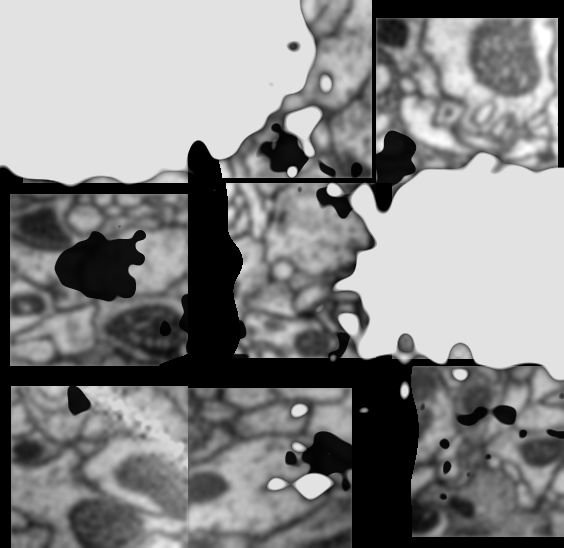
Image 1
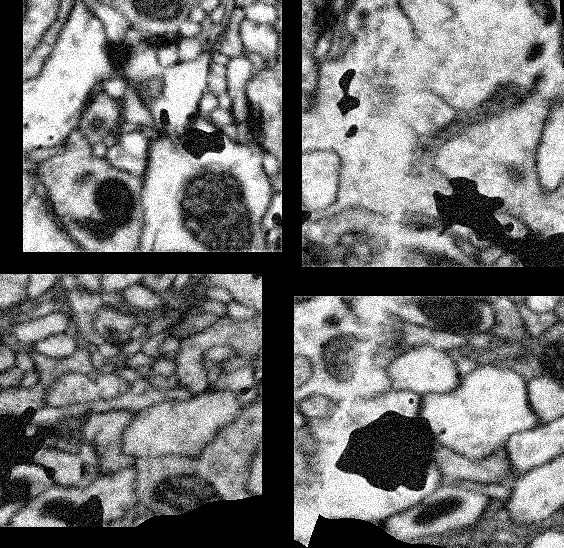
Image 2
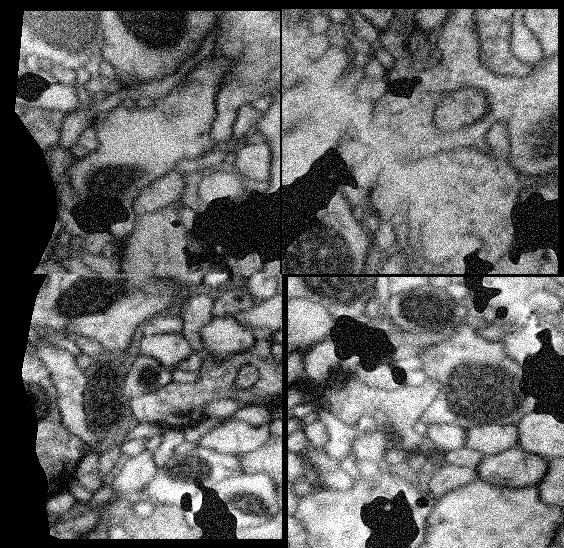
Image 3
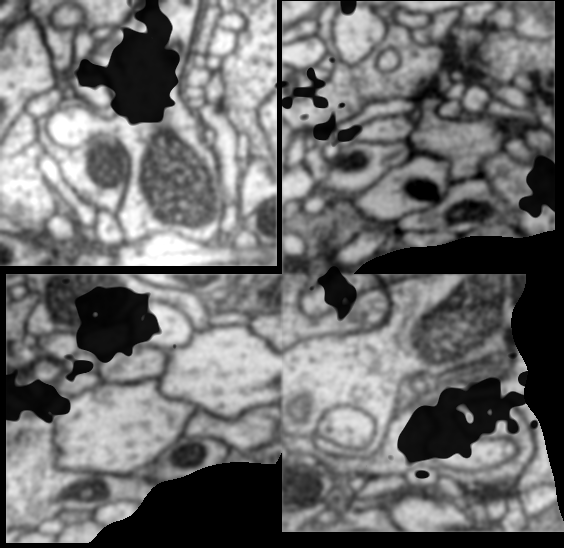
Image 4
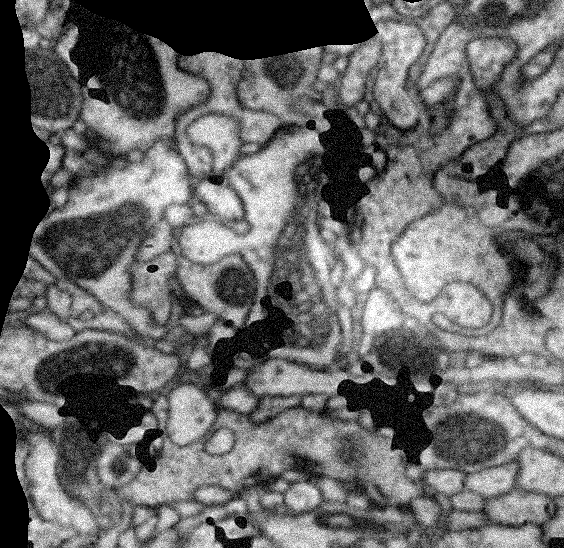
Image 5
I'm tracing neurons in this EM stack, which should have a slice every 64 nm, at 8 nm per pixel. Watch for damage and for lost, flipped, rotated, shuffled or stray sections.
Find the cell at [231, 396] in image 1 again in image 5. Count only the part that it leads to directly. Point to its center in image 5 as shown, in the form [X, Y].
[495, 483]

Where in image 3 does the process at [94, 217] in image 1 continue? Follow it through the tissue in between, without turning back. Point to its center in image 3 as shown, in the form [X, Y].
[232, 437]

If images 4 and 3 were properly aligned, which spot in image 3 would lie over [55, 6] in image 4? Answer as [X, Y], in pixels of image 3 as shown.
[228, 68]

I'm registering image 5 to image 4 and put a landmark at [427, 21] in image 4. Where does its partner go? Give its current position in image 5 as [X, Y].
[262, 409]

